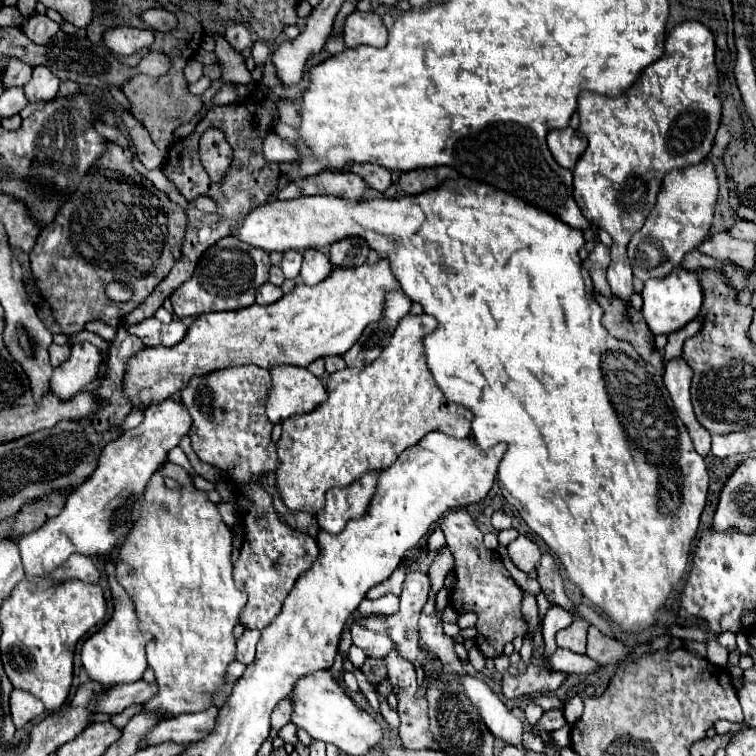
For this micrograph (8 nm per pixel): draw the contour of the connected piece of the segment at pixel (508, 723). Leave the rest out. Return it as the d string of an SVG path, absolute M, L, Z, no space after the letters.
M466 676L464 678L464 690L470 696L472 704L480 708L482 720L488 724L490 732L498 738L502 738L508 744L522 746L522 732L524 724L518 720L498 698L498 694L482 680Z

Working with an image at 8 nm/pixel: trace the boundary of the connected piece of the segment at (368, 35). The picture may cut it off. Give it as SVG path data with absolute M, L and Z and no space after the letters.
M352 12L344 24L346 48L356 48L360 44L370 44L376 48L386 46L388 32L382 18L376 12Z

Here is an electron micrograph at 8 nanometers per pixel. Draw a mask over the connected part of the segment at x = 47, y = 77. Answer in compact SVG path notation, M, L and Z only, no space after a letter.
M36 66L30 82L24 86L28 102L48 102L56 96L60 80L44 66Z

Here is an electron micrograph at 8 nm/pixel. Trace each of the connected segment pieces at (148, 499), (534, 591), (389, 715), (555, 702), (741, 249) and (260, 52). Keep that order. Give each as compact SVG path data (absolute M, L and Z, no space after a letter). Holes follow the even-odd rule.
M166 462L148 482L148 488L144 490L144 504L140 508L140 520L122 542L116 562L116 580L132 596L140 630L152 634L152 640L146 644L146 656L148 664L154 668L160 692L146 702L146 710L158 708L164 716L206 710L212 706L212 696L224 688L226 666L234 660L236 652L236 638L232 636L232 630L238 624L238 614L246 604L244 592L234 586L230 552L232 532L224 524L216 504L208 500L206 492L194 488L192 474L188 470ZM166 476L174 478L180 488L166 488Z
M500 546L498 548L498 552L500 552L500 558L502 558L502 562L504 562L504 566L506 566L506 570L510 572L510 576L516 580L516 584L524 590L524 592L528 592L534 596L536 596L539 592L541 592L540 584L538 584L538 580L532 580L528 574L522 574L510 560L508 560L508 554L506 554L506 546Z
M386 700L380 702L380 710L382 710L382 716L384 716L384 720L388 722L388 726L390 726L392 730L396 730L396 728L398 728L398 722L400 722L400 720L398 720L398 712L392 710Z
M546 694L546 696L536 696L534 702L538 706L542 706L544 710L550 710L550 708L562 708L562 700L556 698L554 694Z
M718 232L710 238L706 238L698 250L706 256L714 256L722 262L730 260L742 268L754 266L754 242L744 242L732 238L728 232Z
M258 40L258 42L254 42L250 56L254 58L254 64L256 64L256 66L262 66L262 64L268 62L268 58L270 58L270 48L266 46L266 42Z

